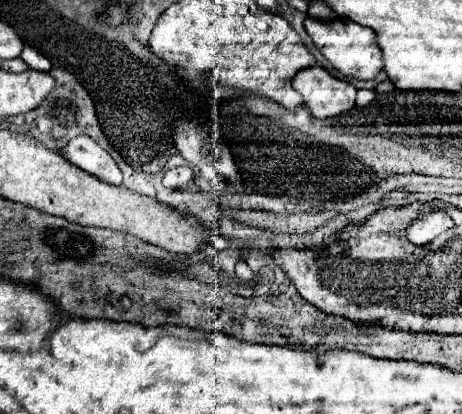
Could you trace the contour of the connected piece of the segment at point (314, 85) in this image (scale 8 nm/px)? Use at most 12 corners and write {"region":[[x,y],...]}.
{"region":[[322,66],[300,70],[292,88],[314,118],[354,108],[356,88]]}

